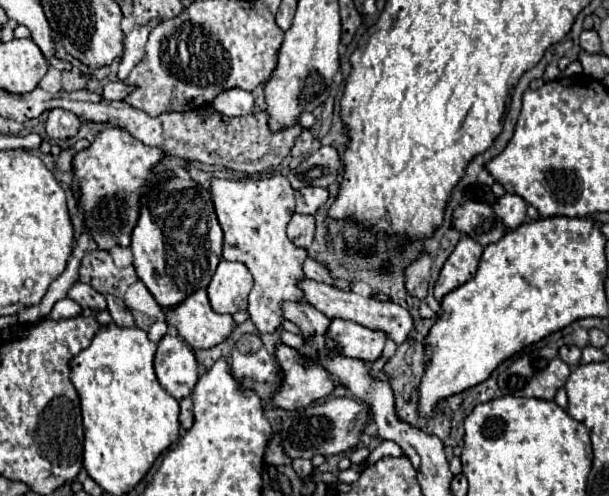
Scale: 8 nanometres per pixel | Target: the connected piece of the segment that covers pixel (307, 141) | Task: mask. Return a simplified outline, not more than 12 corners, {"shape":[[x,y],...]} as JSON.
{"shape":[[309,130],[297,138],[291,156],[305,156],[313,146]]}

